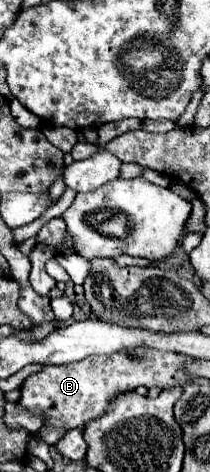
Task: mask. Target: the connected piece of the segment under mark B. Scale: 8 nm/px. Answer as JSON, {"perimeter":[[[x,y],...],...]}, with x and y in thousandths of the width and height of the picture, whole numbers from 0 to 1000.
{"perimeter":[[[652,735],[633,744],[586,739],[538,752],[433,752],[376,769],[205,773],[186,790],[138,794],[100,811],[90,858],[167,879],[205,879],[205,900],[271,909],[367,909],[395,905],[395,896],[490,879],[510,858],[567,833],[633,828],[662,816],[805,824],[900,811],[910,799],[871,790],[881,765],[900,765],[900,756],[852,748]]]}

